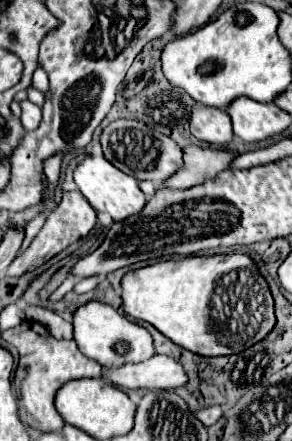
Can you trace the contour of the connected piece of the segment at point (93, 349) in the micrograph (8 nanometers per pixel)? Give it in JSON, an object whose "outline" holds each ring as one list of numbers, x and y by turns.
{"outline":[[88,301,74,311,74,341,86,357,98,361,102,367,122,367,128,361,140,363,154,355,150,333,102,301]]}

